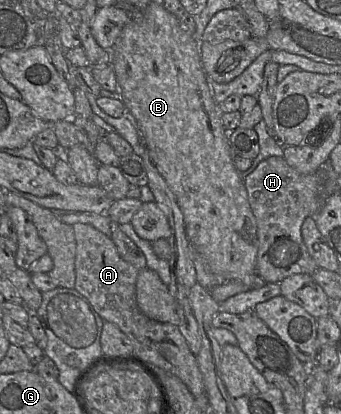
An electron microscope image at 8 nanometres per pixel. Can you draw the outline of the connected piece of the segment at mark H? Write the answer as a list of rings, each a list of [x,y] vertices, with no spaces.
[[[282,156],[262,160],[245,179],[248,200],[259,229],[258,275],[267,283],[281,283],[294,274],[310,274],[318,269],[302,237],[305,219],[323,208],[324,167],[313,174],[301,174]]]

